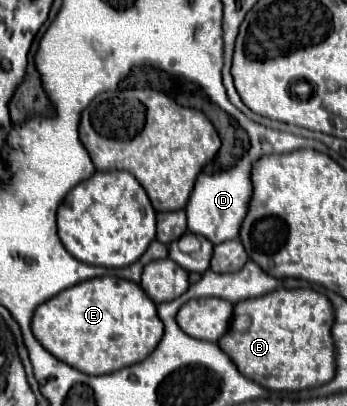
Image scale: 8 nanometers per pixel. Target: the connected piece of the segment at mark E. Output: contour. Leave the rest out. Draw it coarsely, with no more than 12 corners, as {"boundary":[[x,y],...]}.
{"boundary":[[102,276],[40,304],[32,332],[84,374],[152,354],[140,284]]}

